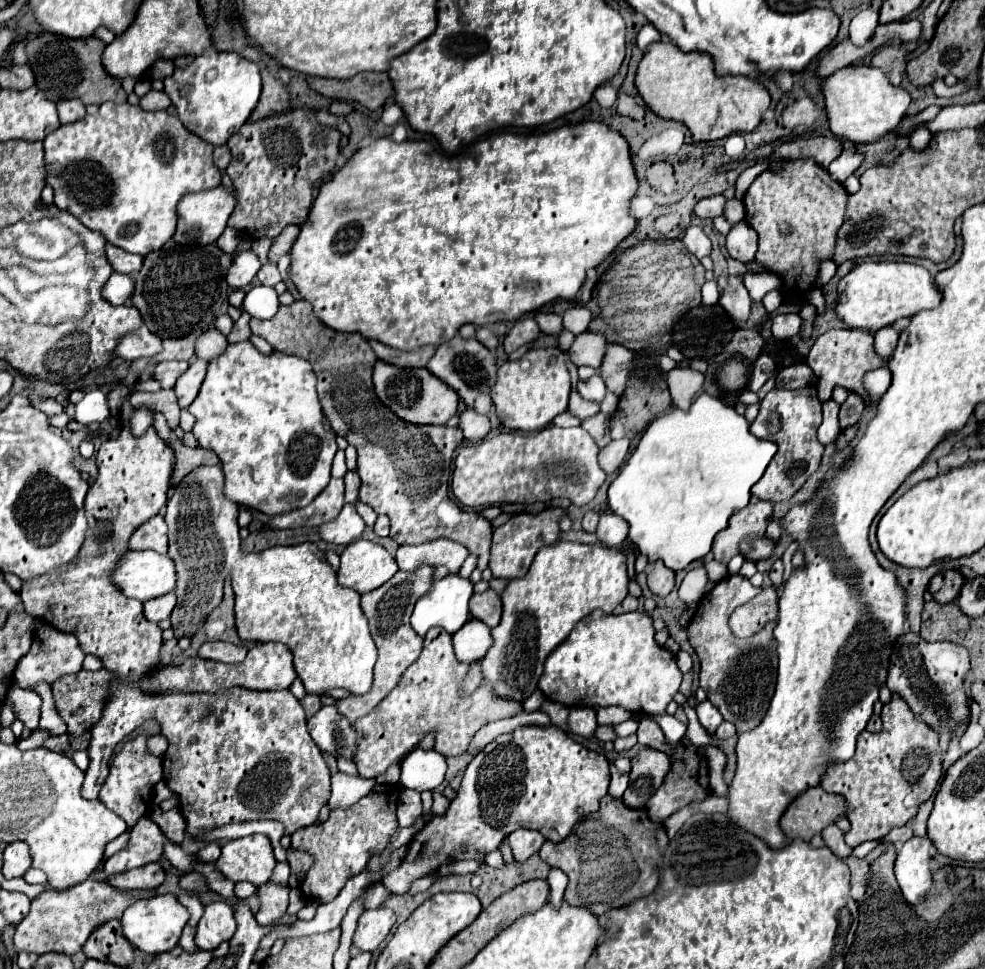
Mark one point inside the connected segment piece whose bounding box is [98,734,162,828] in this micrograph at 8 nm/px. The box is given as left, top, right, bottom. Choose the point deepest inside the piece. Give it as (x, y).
(126, 792)

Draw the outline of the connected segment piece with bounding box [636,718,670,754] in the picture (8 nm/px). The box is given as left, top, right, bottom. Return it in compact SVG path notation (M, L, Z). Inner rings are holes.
M642 718L636 736L638 736L638 744L648 744L650 748L658 748L658 750L670 754L670 746L664 742L664 734L654 720Z

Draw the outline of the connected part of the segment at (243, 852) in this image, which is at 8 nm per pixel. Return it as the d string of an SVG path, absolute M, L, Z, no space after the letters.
M252 834L230 840L222 848L222 854L214 866L224 878L232 882L248 880L256 886L262 886L268 882L276 860L270 840L264 834Z

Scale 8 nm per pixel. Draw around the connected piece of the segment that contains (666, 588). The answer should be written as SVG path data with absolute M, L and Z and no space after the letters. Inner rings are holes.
M656 562L654 570L648 574L648 586L656 596L668 596L674 588L674 570L664 566L664 562Z

